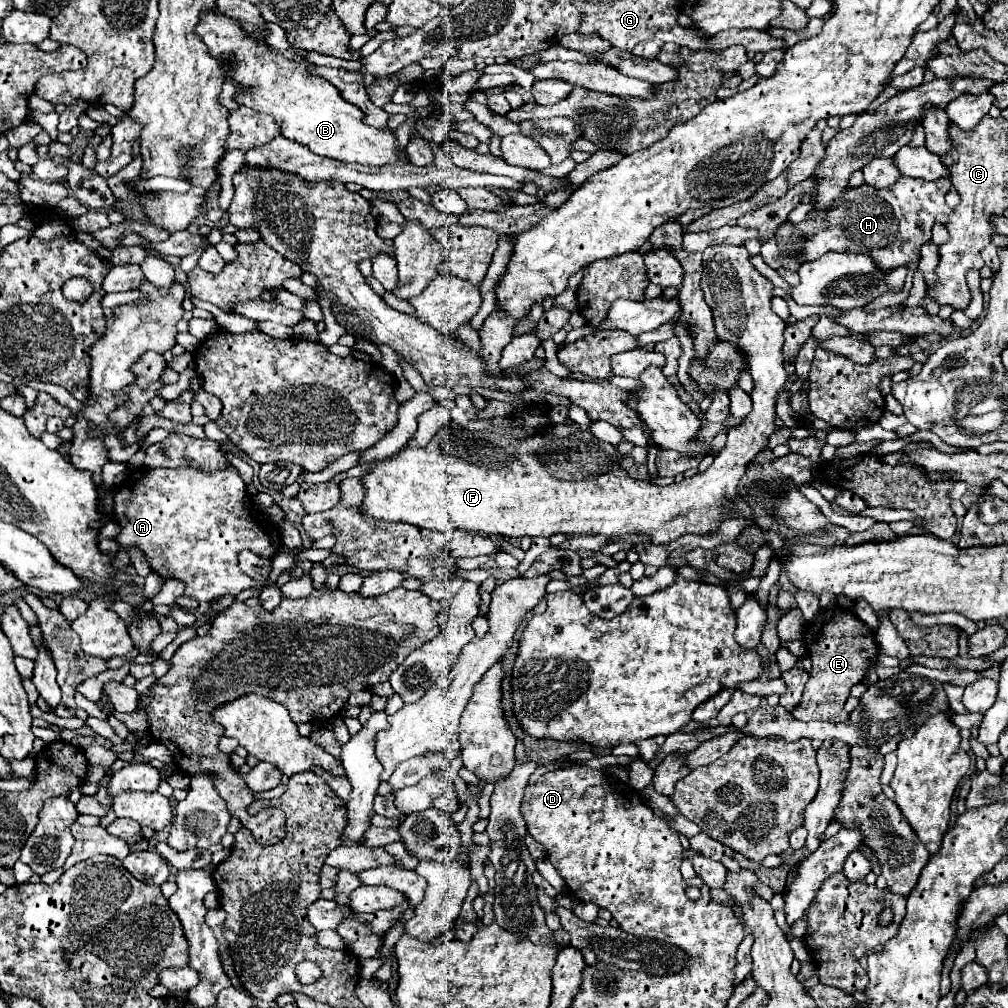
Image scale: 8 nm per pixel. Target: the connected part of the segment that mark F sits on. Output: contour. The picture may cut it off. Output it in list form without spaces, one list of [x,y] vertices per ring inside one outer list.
[[[708,246],[704,252],[702,252],[702,264],[704,264],[704,272],[702,272],[702,280],[700,280],[700,288],[704,292],[704,300],[706,304],[712,308],[712,316],[714,316],[714,328],[716,328],[716,334],[718,338],[722,340],[730,340],[734,344],[738,344],[742,348],[742,352],[748,356],[748,372],[752,374],[754,382],[756,382],[756,388],[752,390],[752,402],[754,402],[754,408],[752,412],[746,416],[746,424],[742,424],[742,428],[734,428],[728,432],[728,442],[726,442],[726,448],[722,452],[716,454],[712,466],[706,470],[706,472],[698,472],[694,474],[692,478],[684,478],[682,482],[674,482],[670,486],[656,486],[652,482],[646,482],[646,480],[636,480],[632,476],[628,476],[622,466],[620,466],[620,456],[616,452],[616,448],[612,444],[604,444],[600,440],[596,440],[588,430],[574,430],[570,426],[554,426],[550,430],[544,430],[544,432],[538,432],[534,436],[528,436],[528,438],[522,438],[522,440],[516,440],[516,438],[506,438],[506,436],[492,436],[492,438],[478,438],[474,432],[468,432],[460,426],[452,426],[452,424],[446,424],[424,448],[410,448],[410,446],[404,446],[394,458],[388,458],[388,460],[382,460],[378,464],[372,466],[372,470],[364,476],[360,476],[362,480],[362,486],[364,486],[364,500],[360,504],[360,512],[366,516],[366,520],[370,524],[378,524],[378,522],[404,522],[404,524],[412,524],[412,526],[418,526],[418,528],[426,528],[426,530],[436,530],[436,532],[448,532],[448,530],[468,530],[468,532],[480,532],[484,536],[504,536],[504,538],[512,538],[512,536],[552,536],[552,534],[566,534],[566,536],[596,536],[596,534],[626,534],[630,530],[638,530],[646,536],[652,538],[654,544],[668,544],[672,540],[676,540],[678,536],[682,534],[708,534],[712,530],[716,530],[720,526],[722,520],[726,520],[722,514],[726,512],[736,512],[732,518],[736,516],[746,516],[746,518],[754,518],[754,512],[750,508],[748,502],[744,500],[734,500],[734,492],[738,492],[738,484],[740,484],[740,476],[746,474],[746,466],[762,452],[768,448],[768,438],[774,434],[774,400],[780,392],[780,388],[786,384],[786,372],[784,372],[784,364],[782,364],[782,344],[784,344],[784,328],[786,328],[786,322],[780,320],[778,314],[772,312],[772,288],[774,284],[770,280],[766,280],[752,264],[750,264],[750,254],[744,246]]]

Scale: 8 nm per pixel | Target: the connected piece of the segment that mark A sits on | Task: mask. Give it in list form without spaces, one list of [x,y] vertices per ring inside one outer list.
[[[186,466],[186,468],[156,468],[156,470],[136,470],[134,472],[134,476],[130,476],[126,482],[122,482],[120,486],[118,486],[118,490],[114,492],[114,506],[112,506],[112,514],[114,514],[114,520],[118,522],[118,526],[120,526],[120,534],[114,538],[116,540],[116,544],[120,546],[120,550],[126,550],[126,552],[130,552],[132,548],[138,548],[138,550],[142,550],[142,554],[146,556],[146,560],[148,560],[148,564],[150,564],[150,568],[152,568],[152,572],[156,572],[158,576],[162,576],[164,580],[170,580],[170,578],[176,578],[176,580],[180,580],[180,582],[184,582],[184,594],[186,596],[190,596],[190,598],[196,598],[196,600],[200,600],[200,602],[212,602],[212,600],[216,600],[216,598],[220,598],[220,596],[226,596],[226,594],[238,594],[238,592],[242,592],[242,590],[246,590],[246,588],[252,588],[256,582],[254,582],[254,578],[250,578],[250,576],[246,576],[240,568],[238,568],[238,564],[230,564],[228,562],[228,554],[236,548],[236,546],[242,546],[244,544],[244,548],[248,548],[248,550],[252,550],[256,556],[262,556],[262,558],[266,558],[266,560],[274,560],[276,558],[276,554],[280,552],[280,528],[276,526],[276,532],[274,532],[274,524],[262,514],[262,510],[256,510],[256,506],[254,506],[254,502],[252,502],[252,496],[246,492],[246,486],[244,486],[244,482],[242,482],[242,478],[238,476],[238,472],[236,472],[236,468],[228,468],[228,470],[222,470],[222,472],[212,472],[212,474],[206,474],[206,472],[198,472],[198,470],[194,470],[192,466]]]

